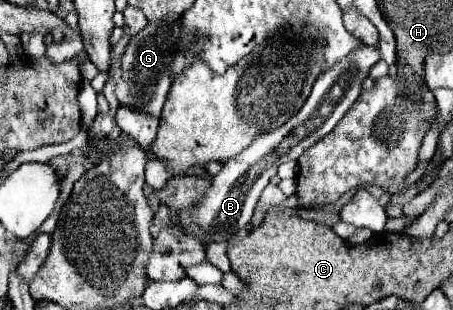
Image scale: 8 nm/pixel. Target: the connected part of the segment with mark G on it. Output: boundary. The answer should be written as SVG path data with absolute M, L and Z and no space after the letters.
M181 19L175 21L153 21L147 23L145 29L131 37L121 57L121 77L115 85L115 97L119 105L131 107L135 111L149 113L153 117L161 115L167 93L171 89L171 73L173 59L177 53L177 43L181 37Z

